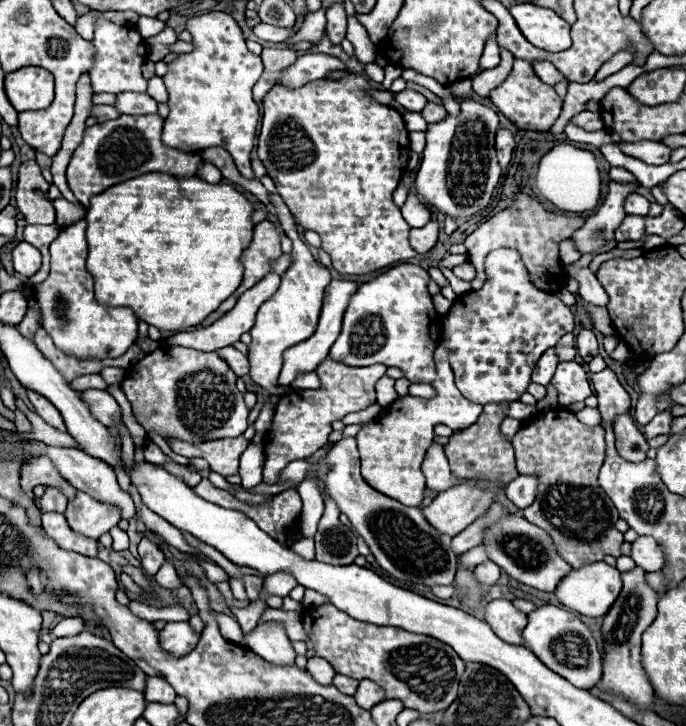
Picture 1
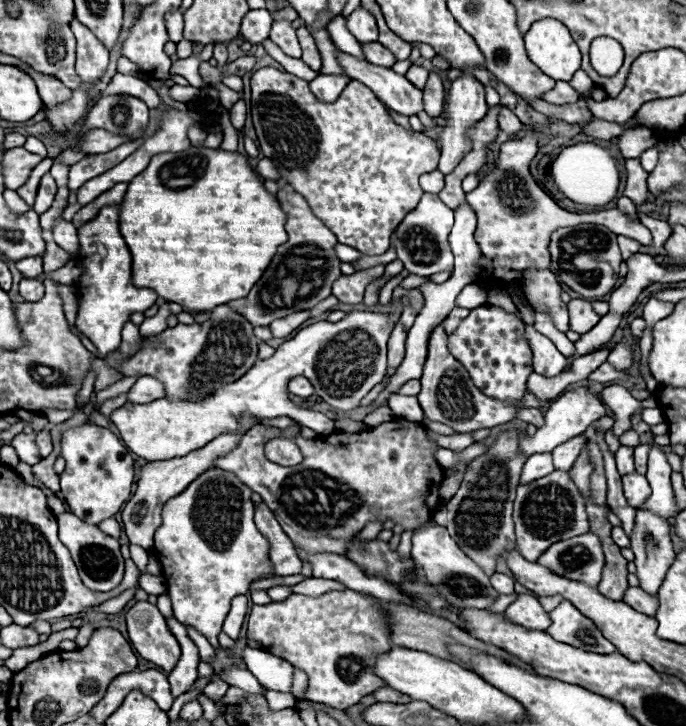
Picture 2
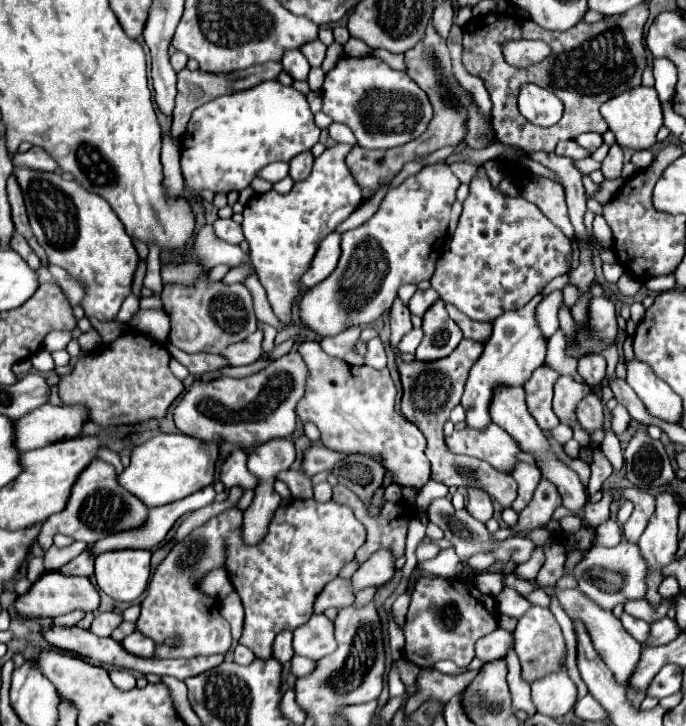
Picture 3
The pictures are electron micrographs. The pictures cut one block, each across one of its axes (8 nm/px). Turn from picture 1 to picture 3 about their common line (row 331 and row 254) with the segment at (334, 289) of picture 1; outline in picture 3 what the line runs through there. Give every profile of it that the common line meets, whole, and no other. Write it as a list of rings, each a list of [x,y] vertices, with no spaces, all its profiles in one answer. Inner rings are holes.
[[[332,232],[320,242],[310,270],[302,276],[302,284],[306,288],[320,284],[328,274],[332,274],[332,270],[336,270],[336,262],[340,260],[340,238],[342,236],[338,232]]]

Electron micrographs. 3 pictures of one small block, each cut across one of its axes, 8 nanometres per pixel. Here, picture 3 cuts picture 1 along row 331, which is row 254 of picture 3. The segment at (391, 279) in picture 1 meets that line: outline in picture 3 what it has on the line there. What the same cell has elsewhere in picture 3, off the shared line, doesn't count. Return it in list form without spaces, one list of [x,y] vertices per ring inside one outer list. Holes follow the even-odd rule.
[[[434,164],[424,166],[418,174],[406,178],[398,188],[392,188],[382,200],[378,212],[368,222],[342,234],[342,256],[338,268],[324,282],[310,288],[300,298],[302,324],[312,328],[320,336],[336,336],[348,326],[372,324],[386,310],[392,308],[392,302],[398,296],[400,286],[430,280],[434,274],[434,266],[440,258],[442,244],[446,242],[450,206],[456,200],[458,186],[458,178],[450,172],[446,164]]]

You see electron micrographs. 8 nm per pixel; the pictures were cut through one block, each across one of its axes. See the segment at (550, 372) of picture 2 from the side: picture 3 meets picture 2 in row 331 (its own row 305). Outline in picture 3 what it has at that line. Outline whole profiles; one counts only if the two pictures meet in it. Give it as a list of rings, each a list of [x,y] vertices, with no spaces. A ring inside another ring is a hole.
[[[534,296],[520,310],[512,310],[508,314],[502,314],[500,318],[496,318],[496,322],[492,322],[490,342],[484,346],[482,356],[472,366],[466,388],[464,388],[464,396],[462,396],[462,402],[460,402],[466,410],[466,424],[468,426],[480,430],[490,422],[488,404],[490,404],[490,398],[492,398],[492,390],[496,386],[500,386],[500,384],[520,386],[532,376],[532,372],[540,364],[544,364],[546,340],[542,338],[542,334],[536,326],[536,320],[534,320],[534,310],[536,310],[540,300],[542,300],[542,296]]]

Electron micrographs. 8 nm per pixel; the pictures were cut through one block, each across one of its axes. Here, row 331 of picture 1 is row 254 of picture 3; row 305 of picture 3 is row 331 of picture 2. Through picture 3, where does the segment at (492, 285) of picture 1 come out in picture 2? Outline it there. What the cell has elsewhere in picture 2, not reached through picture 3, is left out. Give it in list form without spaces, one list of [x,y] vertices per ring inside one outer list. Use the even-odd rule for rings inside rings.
[[[482,304],[470,310],[458,328],[448,334],[448,350],[468,370],[472,382],[482,394],[500,402],[524,398],[526,380],[532,374],[532,350],[524,336],[524,322],[520,316],[490,304]]]

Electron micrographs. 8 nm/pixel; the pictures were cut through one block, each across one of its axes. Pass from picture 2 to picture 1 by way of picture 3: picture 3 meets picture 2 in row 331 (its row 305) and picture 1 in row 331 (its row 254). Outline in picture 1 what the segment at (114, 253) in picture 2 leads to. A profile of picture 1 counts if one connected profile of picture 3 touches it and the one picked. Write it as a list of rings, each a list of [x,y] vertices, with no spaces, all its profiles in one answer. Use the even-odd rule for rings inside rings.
[[[80,220],[72,226],[66,226],[60,236],[50,244],[52,268],[50,278],[36,286],[34,296],[42,308],[42,328],[52,336],[56,346],[66,354],[76,358],[100,356],[100,358],[118,358],[122,356],[138,338],[138,318],[132,308],[118,306],[104,308],[94,296],[94,278],[86,270],[88,244],[86,244],[88,222]]]

